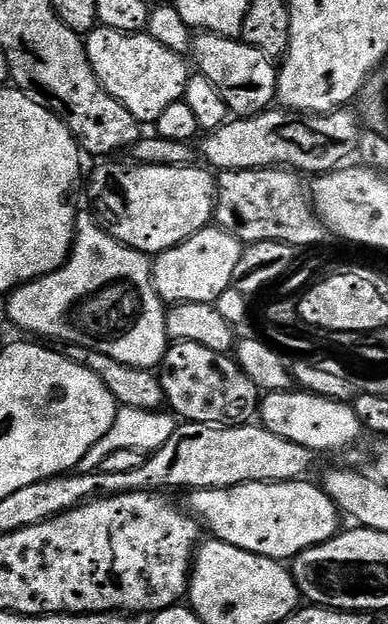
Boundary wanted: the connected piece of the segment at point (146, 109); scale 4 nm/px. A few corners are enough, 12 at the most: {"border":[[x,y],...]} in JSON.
{"border":[[99,24],[97,80],[139,123],[182,99],[184,55]]}

